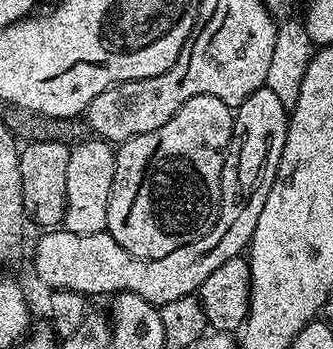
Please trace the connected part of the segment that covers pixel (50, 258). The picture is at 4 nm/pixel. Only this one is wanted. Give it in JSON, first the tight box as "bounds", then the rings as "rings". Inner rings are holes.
{"bounds":[37,88,289,307],"rings":[[[268,88],[255,91],[242,105],[236,106],[233,115],[233,130],[229,146],[225,152],[225,166],[221,172],[221,206],[219,215],[215,219],[213,229],[207,231],[199,239],[171,251],[171,255],[163,255],[159,259],[143,259],[131,255],[110,233],[96,233],[95,235],[75,235],[64,227],[54,228],[52,231],[42,232],[37,241],[37,277],[43,284],[49,285],[50,290],[66,289],[82,295],[89,293],[130,293],[147,299],[147,303],[158,307],[172,303],[174,299],[194,296],[200,290],[203,279],[211,275],[227,259],[242,256],[253,241],[255,227],[259,224],[259,215],[263,212],[263,203],[267,203],[267,195],[271,195],[271,187],[279,171],[279,159],[283,155],[283,147],[289,130],[287,106],[279,101],[275,93]]]}

